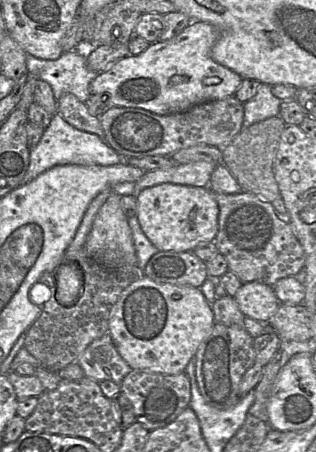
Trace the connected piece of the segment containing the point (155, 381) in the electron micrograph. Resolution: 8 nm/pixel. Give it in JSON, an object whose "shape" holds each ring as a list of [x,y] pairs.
{"shape":[[[132,370],[120,385],[121,392],[130,401],[136,422],[148,431],[162,428],[171,423],[189,406],[191,383],[185,372],[176,375]]]}

